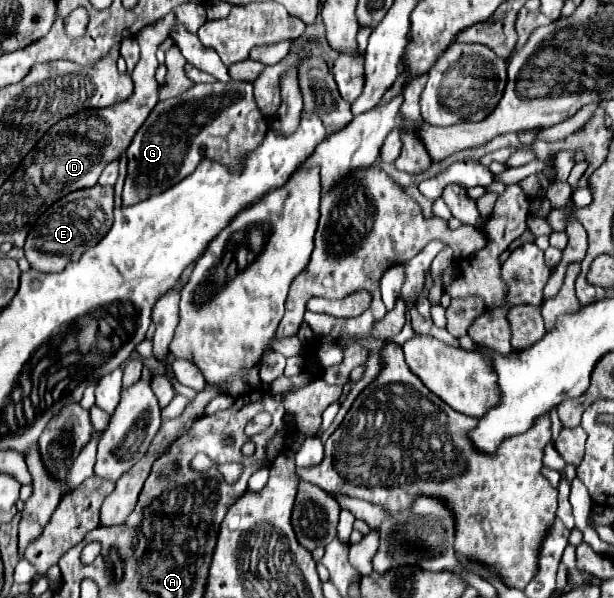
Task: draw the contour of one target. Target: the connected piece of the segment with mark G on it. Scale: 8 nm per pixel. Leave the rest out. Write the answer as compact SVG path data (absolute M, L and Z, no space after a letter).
M250 82L196 84L176 98L158 102L126 150L128 176L122 204L136 204L164 192L192 174L202 160L214 160L238 172L244 156L262 144L266 132L268 120L254 102Z

